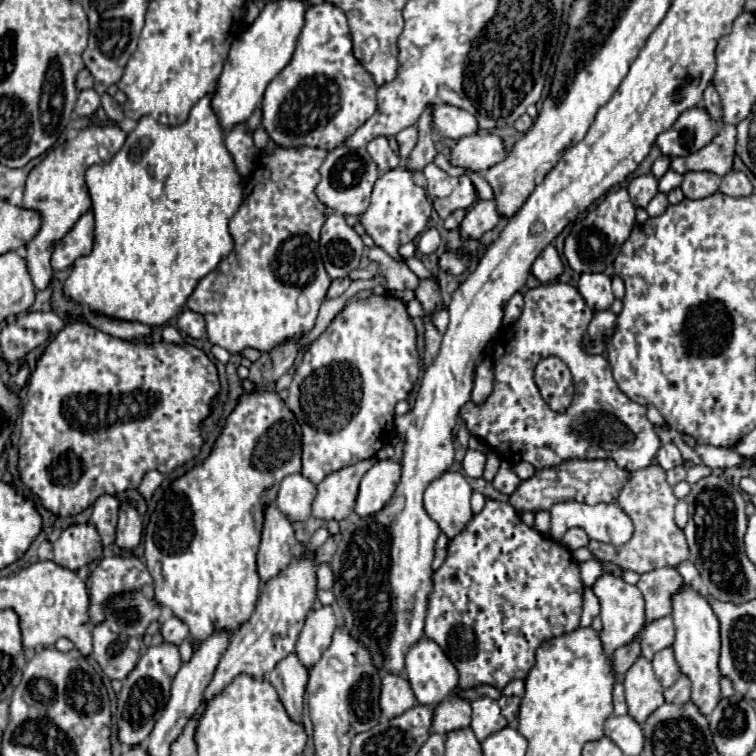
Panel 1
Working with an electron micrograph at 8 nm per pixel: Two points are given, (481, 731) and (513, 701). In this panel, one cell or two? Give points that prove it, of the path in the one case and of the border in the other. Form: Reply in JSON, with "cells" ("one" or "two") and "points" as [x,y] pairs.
{"cells":"two","points":[[498,701],[502,714],[506,717],[506,720],[510,723],[510,725]]}

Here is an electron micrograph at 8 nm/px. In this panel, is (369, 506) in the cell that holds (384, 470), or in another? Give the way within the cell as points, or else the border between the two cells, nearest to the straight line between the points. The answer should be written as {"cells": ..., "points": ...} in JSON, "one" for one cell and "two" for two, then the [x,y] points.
{"cells":"one","points":[[368,505]]}

